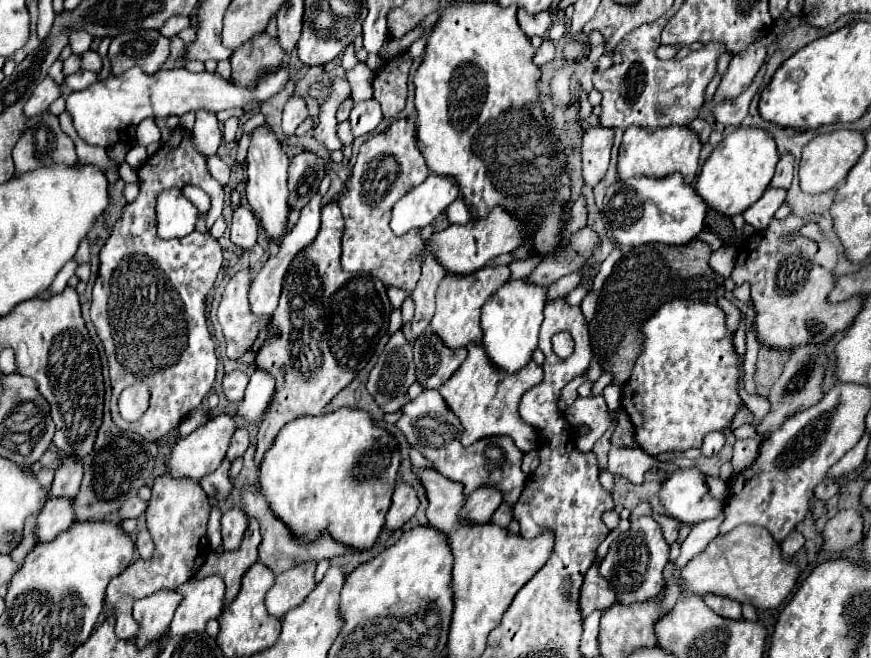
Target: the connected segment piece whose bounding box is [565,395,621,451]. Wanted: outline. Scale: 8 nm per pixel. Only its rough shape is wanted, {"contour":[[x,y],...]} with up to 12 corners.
{"contour":[[603,395],[577,399],[567,411],[569,423],[589,425],[581,451],[595,442],[619,417],[609,413]]}

